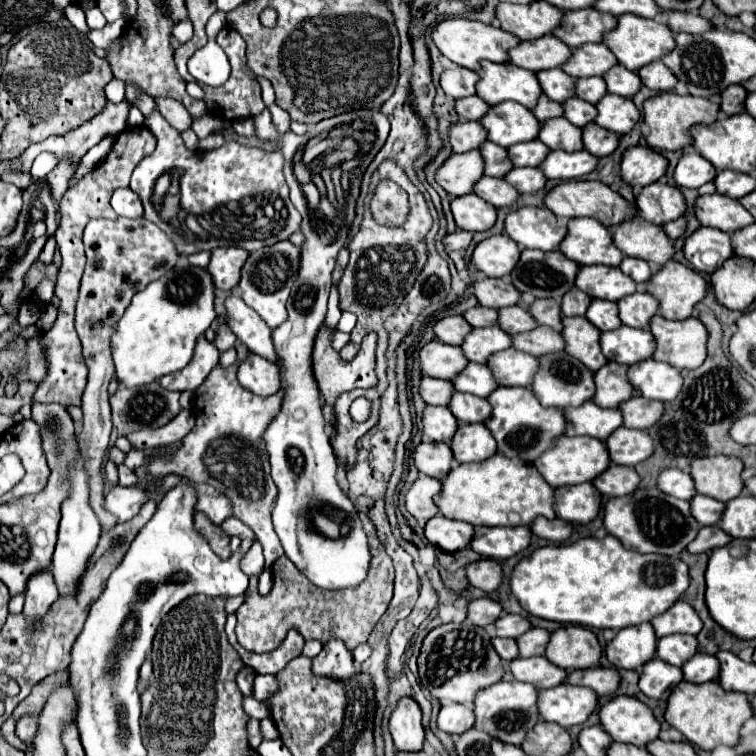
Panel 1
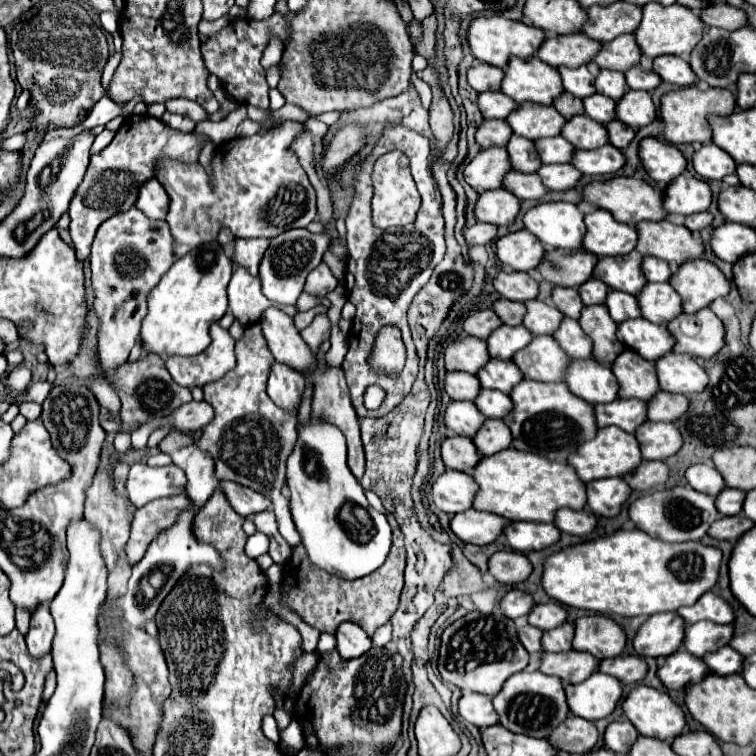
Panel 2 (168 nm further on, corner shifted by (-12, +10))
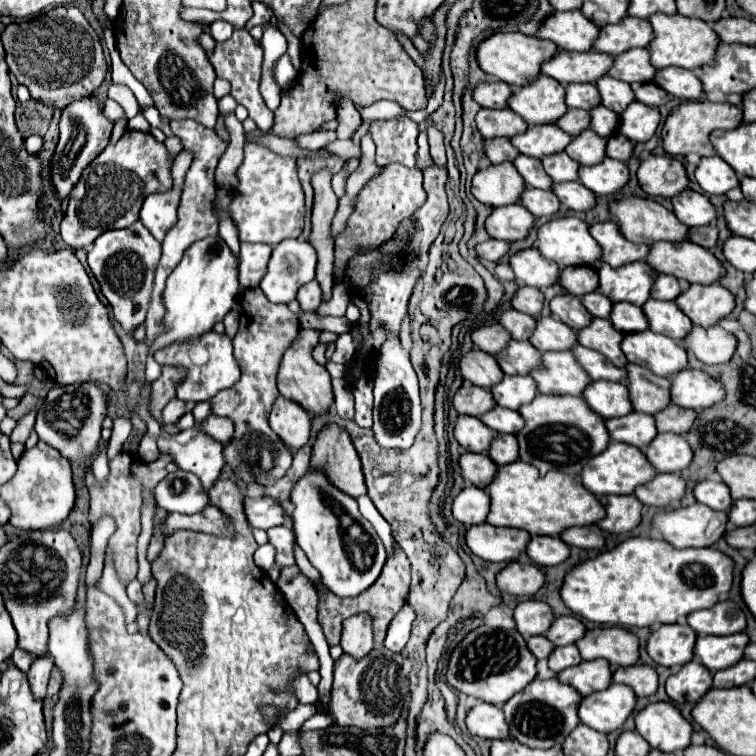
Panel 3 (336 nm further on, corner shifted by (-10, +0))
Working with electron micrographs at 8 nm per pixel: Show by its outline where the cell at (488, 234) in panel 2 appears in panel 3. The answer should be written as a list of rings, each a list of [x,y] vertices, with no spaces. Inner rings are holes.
[[[488,240],[476,246],[476,254],[490,262],[500,262],[508,254],[508,250],[510,250],[510,244],[502,240]]]

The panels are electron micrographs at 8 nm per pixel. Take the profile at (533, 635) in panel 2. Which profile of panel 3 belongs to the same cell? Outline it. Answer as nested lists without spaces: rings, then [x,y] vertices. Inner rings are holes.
[[[532,636],[532,638],[528,640],[528,648],[530,648],[530,652],[532,652],[538,660],[546,660],[546,658],[552,654],[554,644],[550,644],[550,640],[548,640],[546,636]]]

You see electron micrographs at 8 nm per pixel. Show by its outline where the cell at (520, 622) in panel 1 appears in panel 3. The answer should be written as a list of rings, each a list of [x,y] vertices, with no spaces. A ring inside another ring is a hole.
[[[558,616],[546,632],[546,638],[556,646],[568,646],[576,644],[584,634],[586,626],[576,616]]]

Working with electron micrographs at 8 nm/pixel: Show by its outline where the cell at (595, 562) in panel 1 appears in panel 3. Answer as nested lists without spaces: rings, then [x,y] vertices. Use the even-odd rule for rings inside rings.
[[[636,536],[628,538],[626,542],[618,544],[610,552],[602,552],[594,560],[586,560],[572,568],[566,578],[564,586],[560,590],[562,600],[566,606],[596,624],[610,624],[610,626],[652,626],[652,624],[674,624],[686,618],[694,610],[702,608],[712,608],[720,596],[728,594],[732,588],[732,572],[734,572],[734,560],[720,550],[714,548],[670,548],[666,540],[656,540],[656,538],[646,538],[646,536]]]

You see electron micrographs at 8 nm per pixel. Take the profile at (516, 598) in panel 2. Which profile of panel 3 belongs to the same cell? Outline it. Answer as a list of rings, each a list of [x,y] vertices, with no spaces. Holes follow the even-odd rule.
[[[526,600],[516,606],[514,620],[516,620],[518,632],[528,640],[530,636],[538,636],[550,628],[554,620],[554,612],[546,602]]]

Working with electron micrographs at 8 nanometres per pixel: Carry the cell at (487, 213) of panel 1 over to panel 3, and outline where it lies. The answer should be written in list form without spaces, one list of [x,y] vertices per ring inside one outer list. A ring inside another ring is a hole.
[[[512,204],[494,208],[492,216],[486,220],[486,230],[492,238],[506,240],[506,242],[518,242],[526,240],[530,230],[534,228],[534,214],[530,214],[524,206]]]

